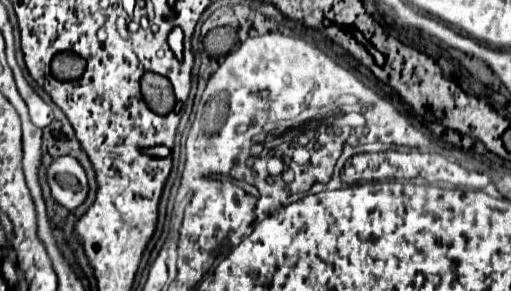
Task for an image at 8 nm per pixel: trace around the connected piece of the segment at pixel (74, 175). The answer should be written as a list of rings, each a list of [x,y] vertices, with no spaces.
[[[61,156],[49,166],[47,182],[51,186],[53,198],[67,210],[79,208],[89,194],[89,182],[85,170],[71,156]]]

